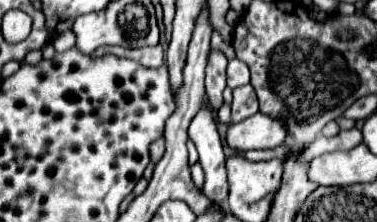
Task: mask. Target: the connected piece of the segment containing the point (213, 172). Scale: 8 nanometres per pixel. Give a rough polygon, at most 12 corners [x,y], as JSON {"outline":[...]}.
{"outline":[[206,99],[188,127],[200,153],[202,193],[228,197],[226,155]]}

